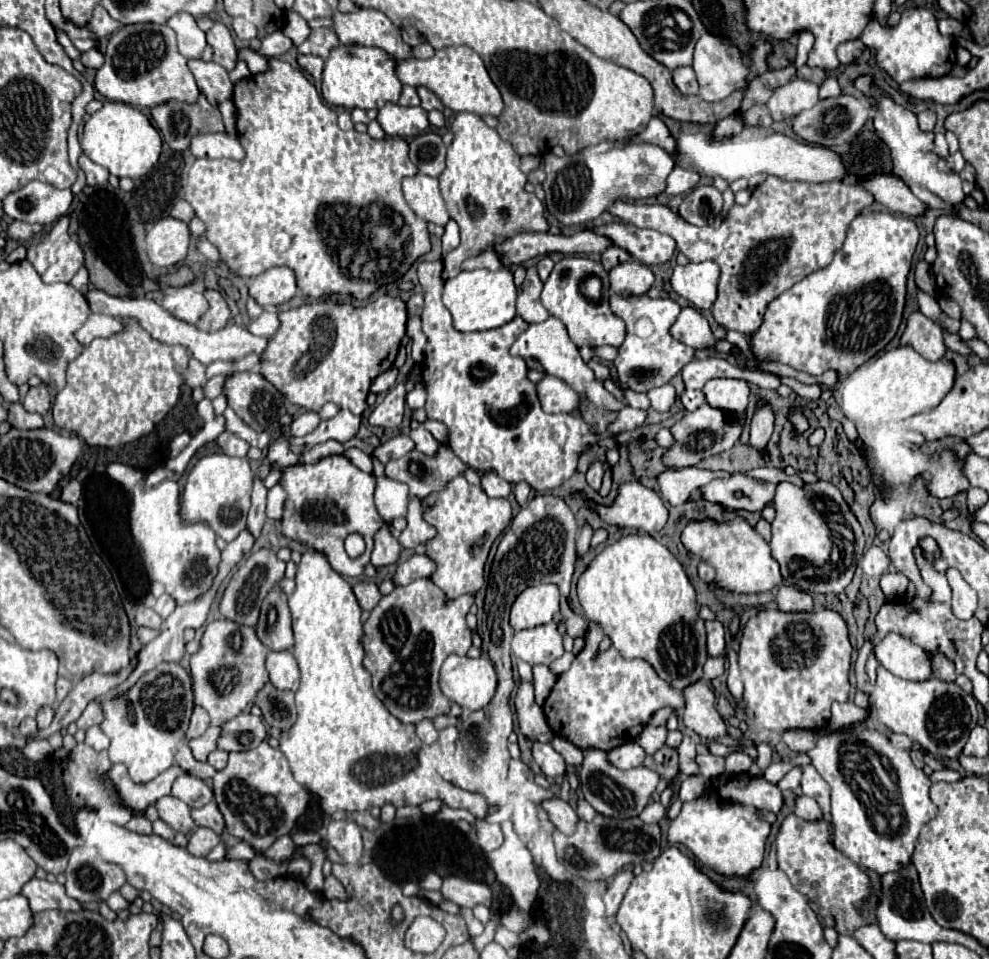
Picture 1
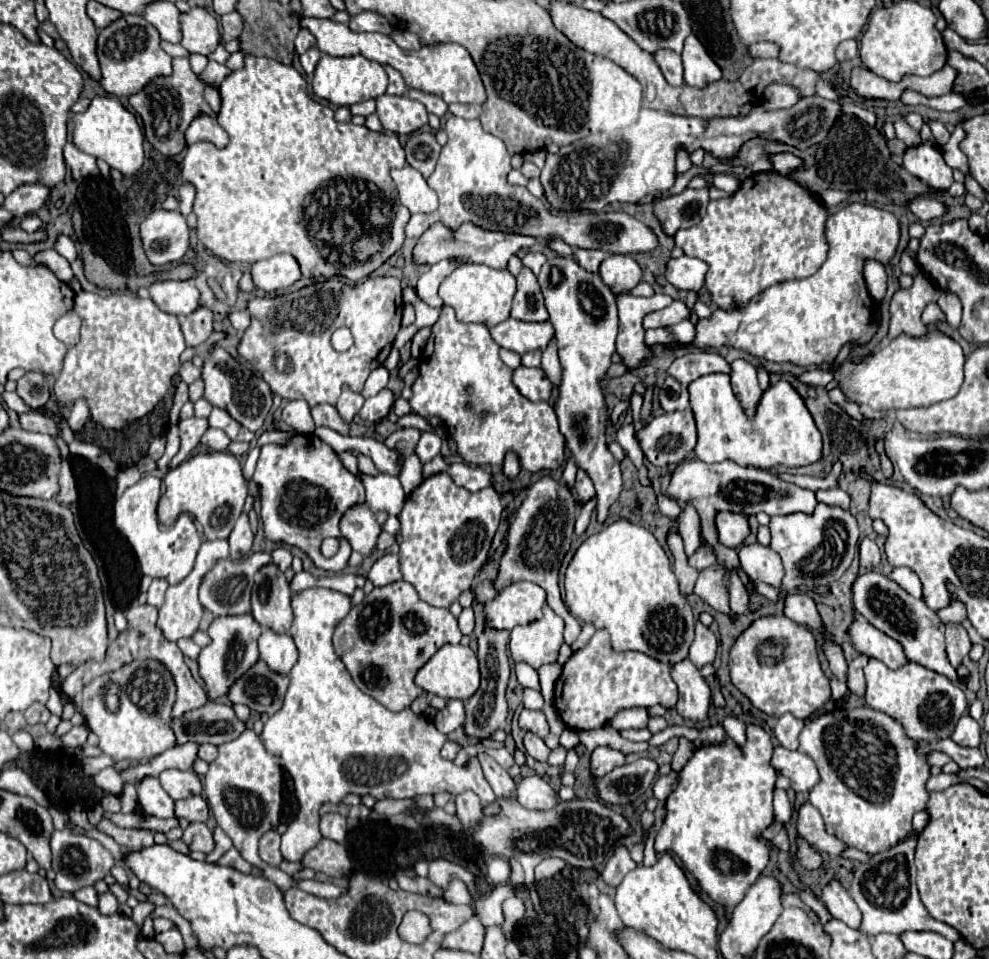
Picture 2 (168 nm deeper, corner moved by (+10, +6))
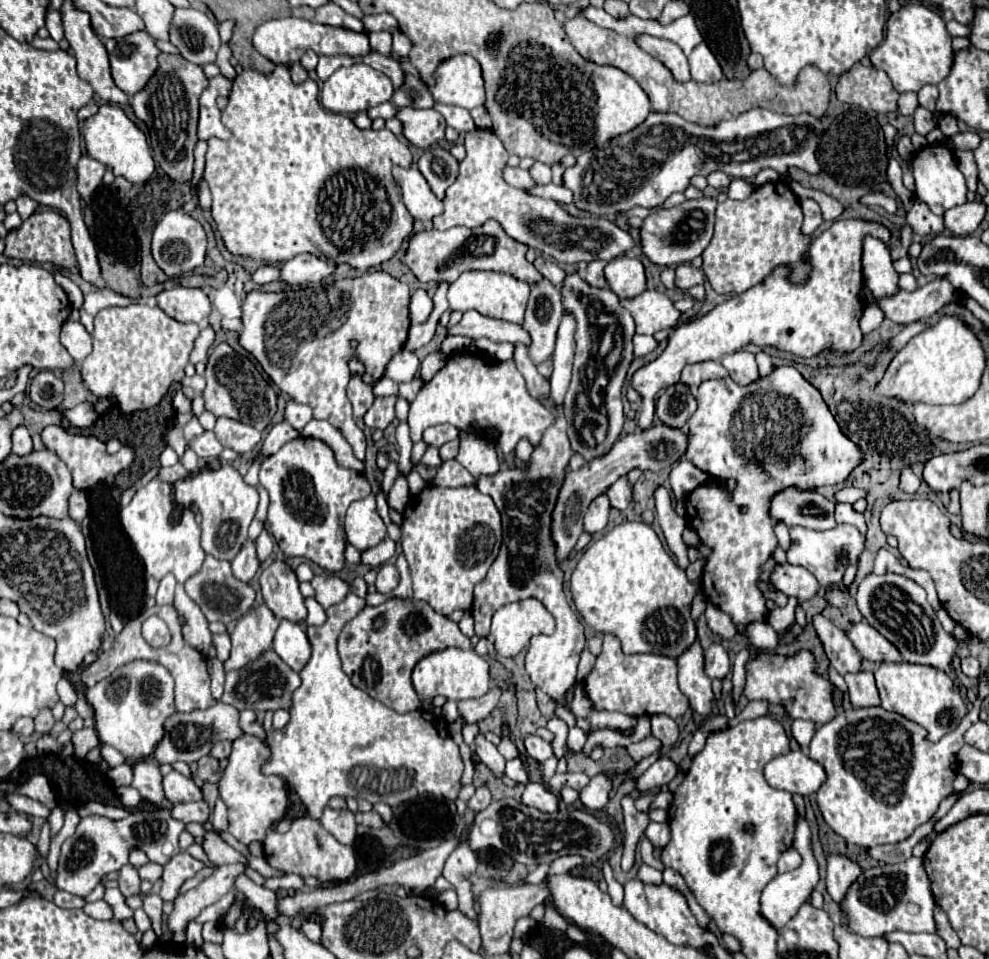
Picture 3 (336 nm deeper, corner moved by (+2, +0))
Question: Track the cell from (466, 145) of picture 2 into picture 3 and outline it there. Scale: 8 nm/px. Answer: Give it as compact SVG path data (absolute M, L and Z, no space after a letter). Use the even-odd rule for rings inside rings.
M471 130L465 134L467 156L459 162L457 180L445 190L445 212L433 218L433 228L447 230L451 226L481 226L485 220L497 220L507 236L527 244L529 248L541 250L563 264L591 262L591 260L613 260L635 246L635 240L627 230L621 230L613 220L607 218L575 218L569 216L557 202L543 200L509 186L503 180L503 168L507 166L507 150L491 130Z

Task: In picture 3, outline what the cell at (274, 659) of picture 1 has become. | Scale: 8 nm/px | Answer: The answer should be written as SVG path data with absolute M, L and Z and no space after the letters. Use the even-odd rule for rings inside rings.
M281 620L273 638L273 650L291 670L299 672L311 658L311 646L307 642L305 624Z

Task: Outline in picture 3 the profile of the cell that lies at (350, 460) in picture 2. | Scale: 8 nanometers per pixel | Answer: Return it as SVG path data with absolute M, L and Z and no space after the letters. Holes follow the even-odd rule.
M373 492L367 498L357 500L349 506L345 518L345 534L347 542L353 544L359 552L377 546L387 536L387 528L377 512Z

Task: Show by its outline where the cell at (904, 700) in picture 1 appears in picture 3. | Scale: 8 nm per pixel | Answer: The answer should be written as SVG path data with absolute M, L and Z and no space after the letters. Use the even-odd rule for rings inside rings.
M881 664L875 670L875 682L881 696L881 708L887 712L897 712L905 716L911 722L917 722L927 730L927 740L937 742L945 734L953 732L961 718L967 714L965 700L957 688L957 684L941 670L935 670L933 666L921 666L921 664Z

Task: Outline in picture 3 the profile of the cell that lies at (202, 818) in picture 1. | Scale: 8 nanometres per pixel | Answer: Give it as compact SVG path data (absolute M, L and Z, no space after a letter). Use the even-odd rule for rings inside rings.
M205 800L199 802L189 802L189 804L177 804L171 814L173 818L181 820L181 822L197 822L197 824L205 824L209 820L209 806Z

